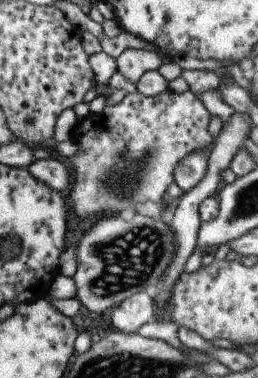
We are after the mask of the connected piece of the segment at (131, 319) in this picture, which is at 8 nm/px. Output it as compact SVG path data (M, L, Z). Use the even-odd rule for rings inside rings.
M144 291L133 294L112 307L111 324L117 331L135 333L154 318L154 301Z

